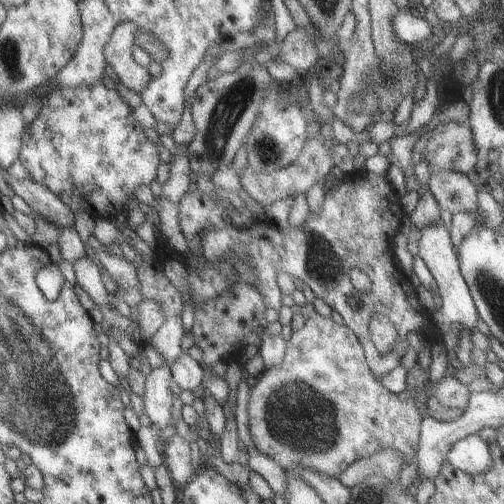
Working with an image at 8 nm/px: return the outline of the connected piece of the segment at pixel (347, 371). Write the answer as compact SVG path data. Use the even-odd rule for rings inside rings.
M315 311L305 319L303 326L299 330L291 333L289 340L285 341L285 350L281 364L277 365L270 370L263 370L257 378L250 381L250 388L248 390L247 398L247 424L253 448L277 462L282 470L288 467L303 467L304 469L311 469L312 471L326 474L330 477L336 477L344 468L347 468L352 462L369 456L371 453L377 452L379 449L386 447L393 449L403 465L408 465L411 460L414 460L414 454L418 446L418 430L420 429L421 419L429 416L426 410L426 404L419 406L414 404L411 397L406 398L405 401L399 400L395 393L387 391L381 383L372 376L371 371L368 369L364 361L364 354L362 346L356 337L345 325L335 324L329 317L325 318Z

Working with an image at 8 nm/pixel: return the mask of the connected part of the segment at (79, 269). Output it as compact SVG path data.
M86 255L75 260L72 263L72 268L75 275L75 284L78 284L83 289L83 292L91 298L96 305L95 308L109 305L108 292L103 288L99 276L101 268L96 262Z

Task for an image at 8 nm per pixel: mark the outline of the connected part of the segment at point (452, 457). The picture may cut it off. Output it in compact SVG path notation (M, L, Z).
M473 433L456 440L445 455L445 465L462 474L478 475L485 472L492 463L488 444Z

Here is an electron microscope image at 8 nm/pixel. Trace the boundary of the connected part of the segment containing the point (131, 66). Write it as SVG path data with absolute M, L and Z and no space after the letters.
M120 22L113 28L102 48L105 65L111 66L118 78L117 82L121 82L125 88L134 92L142 91L150 78L147 69L139 66L130 53L138 30L133 22Z

